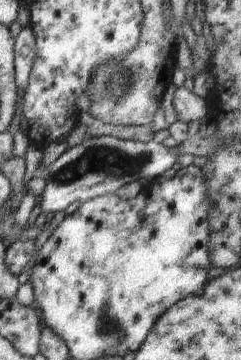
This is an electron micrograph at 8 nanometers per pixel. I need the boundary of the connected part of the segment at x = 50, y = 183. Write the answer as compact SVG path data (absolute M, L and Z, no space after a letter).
M197 134L193 138L179 143L176 148L168 148L162 143L149 141L128 141L103 135L91 137L77 146L66 149L44 172L45 188L42 195L36 197L36 205L40 206L41 212L47 215L49 212L62 212L74 204L84 203L93 198L115 193L121 186L146 179L159 178L174 166L176 158L180 154L192 154L192 156L208 156L218 150L222 140L214 138L210 134L207 138L200 138Z

